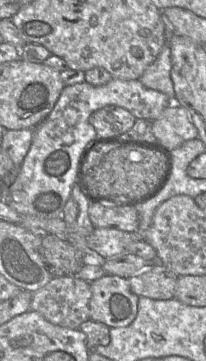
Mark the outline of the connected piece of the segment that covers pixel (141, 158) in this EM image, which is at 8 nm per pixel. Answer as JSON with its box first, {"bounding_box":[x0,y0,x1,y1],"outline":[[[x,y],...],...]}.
{"bounding_box":[78,143,166,202],"outline":[[[105,143],[96,146],[89,154],[84,173],[78,175],[78,183],[91,196],[113,197],[132,202],[154,191],[162,182],[166,169],[166,157],[160,151]]]}

